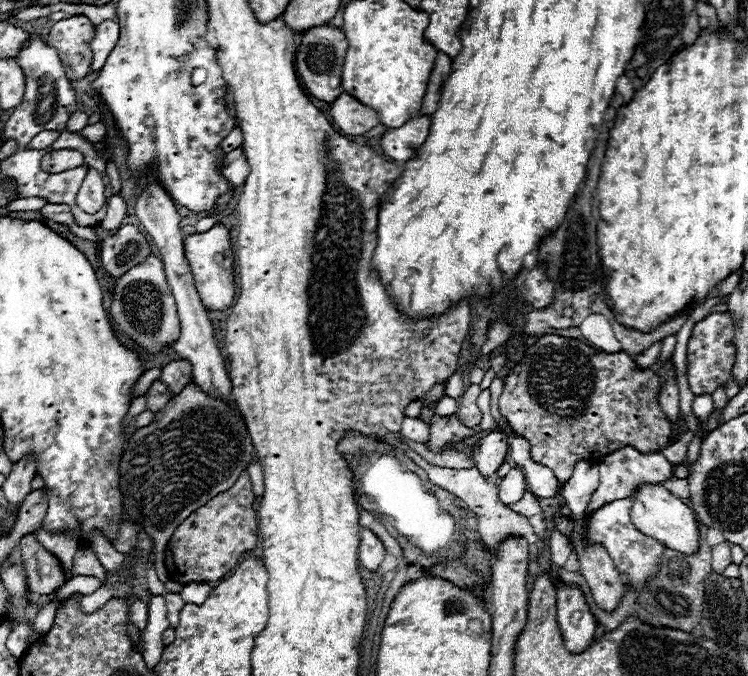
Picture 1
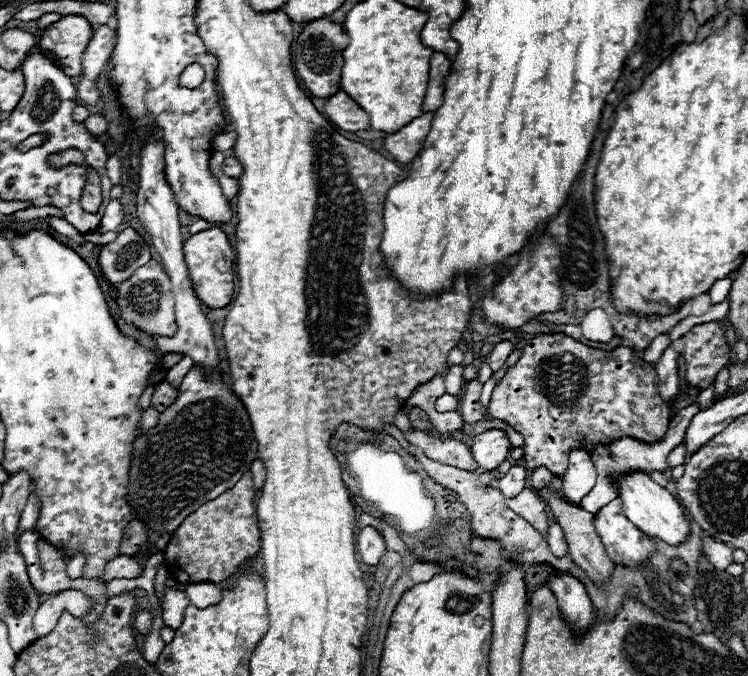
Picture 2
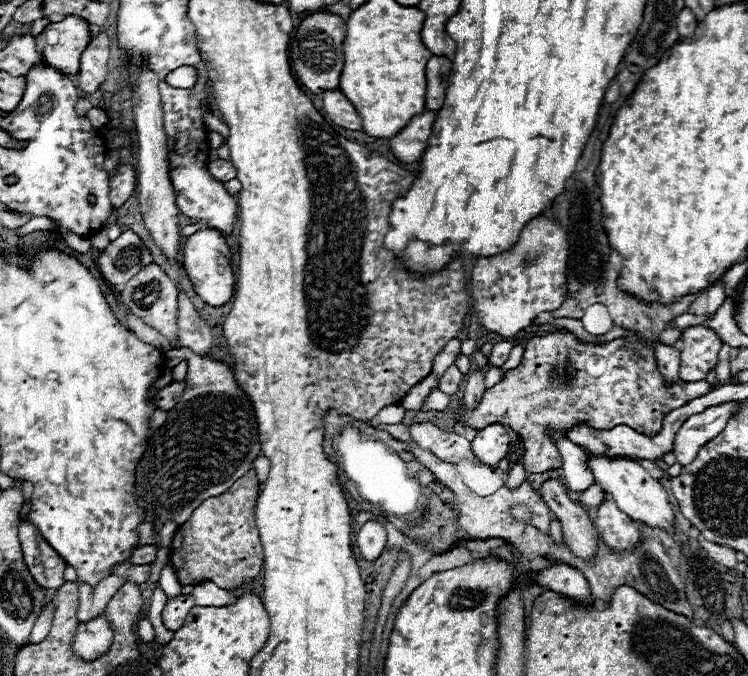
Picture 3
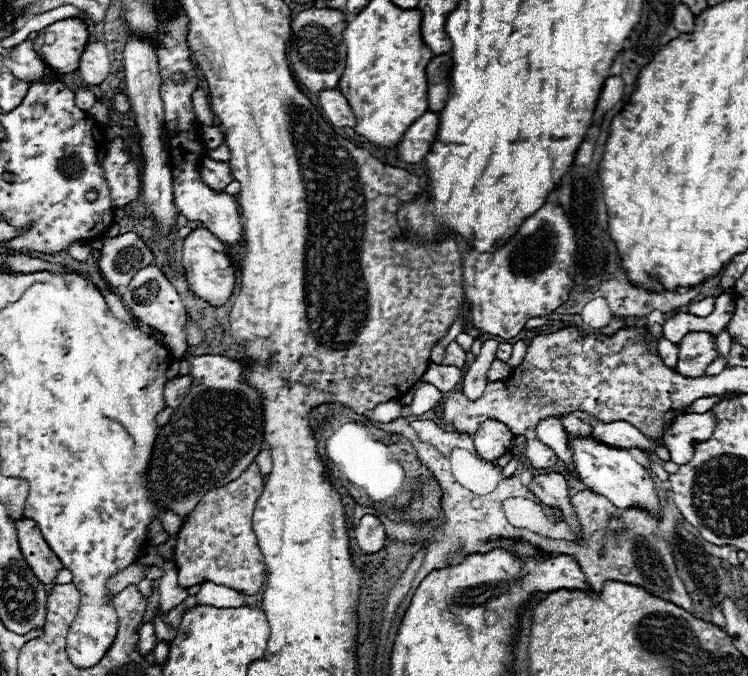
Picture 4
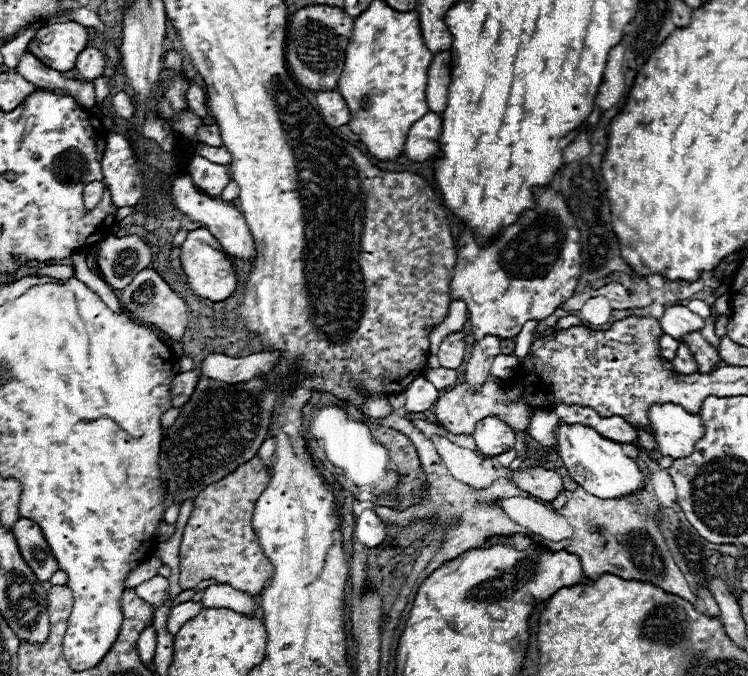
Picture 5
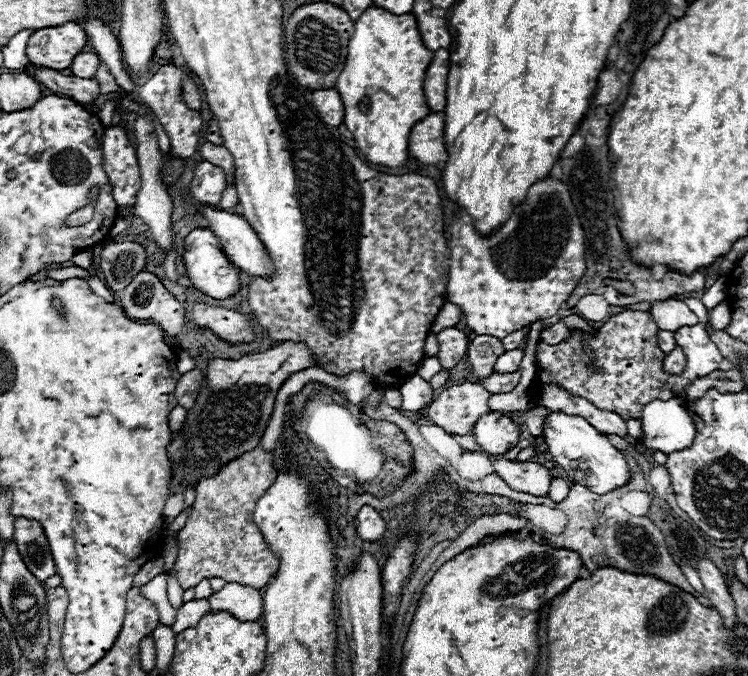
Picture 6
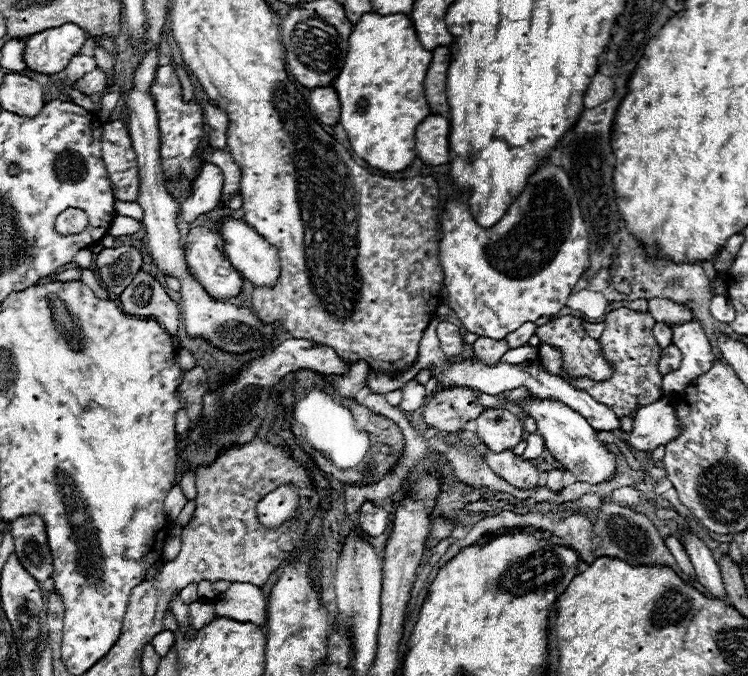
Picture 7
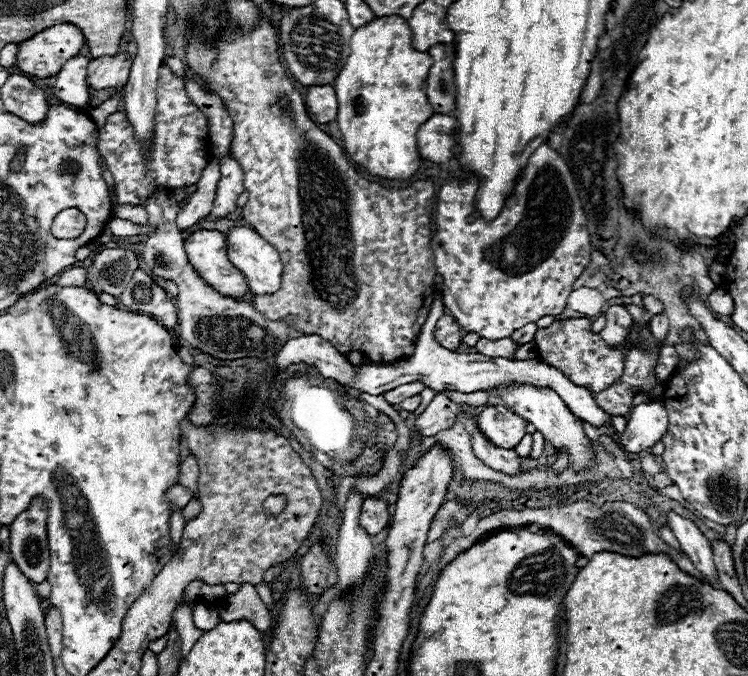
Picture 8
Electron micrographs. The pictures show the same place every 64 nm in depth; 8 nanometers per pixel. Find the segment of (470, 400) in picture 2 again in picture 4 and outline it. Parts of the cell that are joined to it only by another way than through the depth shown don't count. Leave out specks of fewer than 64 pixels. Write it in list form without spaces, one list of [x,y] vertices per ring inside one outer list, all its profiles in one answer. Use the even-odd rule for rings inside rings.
[[[486,340],[482,342],[482,352],[480,356],[472,362],[472,366],[468,368],[468,372],[464,374],[464,382],[462,382],[462,390],[466,394],[468,400],[478,400],[486,388],[486,374],[490,364],[494,362],[496,356],[496,348],[498,342],[496,340]]]

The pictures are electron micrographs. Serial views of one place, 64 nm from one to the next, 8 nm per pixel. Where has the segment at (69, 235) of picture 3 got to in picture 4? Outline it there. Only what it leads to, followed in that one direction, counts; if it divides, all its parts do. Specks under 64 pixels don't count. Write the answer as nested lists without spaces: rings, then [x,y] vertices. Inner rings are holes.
[[[75,241],[69,247],[70,255],[79,262],[85,262],[92,250],[91,245],[85,241]]]

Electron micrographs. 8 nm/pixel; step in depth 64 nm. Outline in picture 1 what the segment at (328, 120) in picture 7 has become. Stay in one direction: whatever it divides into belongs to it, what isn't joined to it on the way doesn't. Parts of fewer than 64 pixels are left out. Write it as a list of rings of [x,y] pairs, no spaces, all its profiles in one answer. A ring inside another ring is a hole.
[[[346,92],[336,102],[330,104],[330,116],[342,132],[354,136],[360,136],[380,124],[376,110],[372,110],[370,106],[362,104],[360,100]]]

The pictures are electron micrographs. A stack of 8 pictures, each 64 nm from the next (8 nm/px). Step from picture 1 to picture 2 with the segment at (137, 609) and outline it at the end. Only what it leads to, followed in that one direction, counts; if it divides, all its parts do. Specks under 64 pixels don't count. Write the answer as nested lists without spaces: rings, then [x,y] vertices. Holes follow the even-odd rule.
[[[138,610],[136,612],[136,616],[134,616],[134,628],[138,630],[138,632],[142,632],[142,634],[148,634],[148,630],[150,630],[150,624],[152,624],[152,614],[148,612],[148,610]]]

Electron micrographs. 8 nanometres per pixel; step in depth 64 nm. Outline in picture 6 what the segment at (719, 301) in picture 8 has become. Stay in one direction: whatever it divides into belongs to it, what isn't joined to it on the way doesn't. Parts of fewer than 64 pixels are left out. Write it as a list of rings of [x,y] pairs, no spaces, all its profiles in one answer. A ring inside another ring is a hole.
[[[720,302],[712,312],[710,312],[710,322],[716,330],[724,330],[732,320],[732,310],[728,302]]]

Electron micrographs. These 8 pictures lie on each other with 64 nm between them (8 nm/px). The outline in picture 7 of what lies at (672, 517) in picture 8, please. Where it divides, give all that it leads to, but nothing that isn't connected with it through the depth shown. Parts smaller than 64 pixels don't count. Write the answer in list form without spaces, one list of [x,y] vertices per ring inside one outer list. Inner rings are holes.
[[[686,534],[684,536],[684,548],[686,554],[690,556],[690,562],[696,570],[698,582],[700,586],[714,598],[722,598],[728,600],[728,594],[724,590],[724,582],[722,582],[722,574],[720,568],[712,556],[712,552],[704,546],[702,540],[698,540],[694,534]]]

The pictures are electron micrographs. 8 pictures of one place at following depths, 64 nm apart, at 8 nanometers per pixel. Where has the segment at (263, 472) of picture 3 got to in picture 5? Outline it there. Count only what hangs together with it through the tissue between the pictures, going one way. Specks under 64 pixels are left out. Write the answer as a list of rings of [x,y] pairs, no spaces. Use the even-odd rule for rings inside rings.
[[[268,438],[268,440],[260,446],[258,456],[260,456],[262,464],[264,464],[266,468],[270,468],[270,462],[272,462],[272,456],[274,456],[274,440],[272,440],[272,438]]]

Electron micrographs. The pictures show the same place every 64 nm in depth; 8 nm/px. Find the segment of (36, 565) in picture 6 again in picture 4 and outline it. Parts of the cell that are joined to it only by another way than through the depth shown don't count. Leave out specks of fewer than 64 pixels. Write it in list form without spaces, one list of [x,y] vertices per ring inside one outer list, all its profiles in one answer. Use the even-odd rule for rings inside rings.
[[[16,528],[20,550],[24,554],[26,564],[42,580],[42,584],[54,584],[58,572],[64,568],[58,556],[50,550],[46,540],[40,534],[40,528]]]

